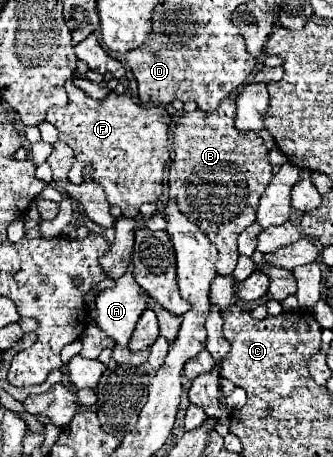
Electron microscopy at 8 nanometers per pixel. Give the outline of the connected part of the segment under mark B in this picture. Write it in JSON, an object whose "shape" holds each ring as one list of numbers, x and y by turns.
{"shape":[[226,99,214,113,206,113,200,109,184,113,174,127,174,159,168,173,170,199,186,217,190,217,194,225,204,229,208,239,216,245,216,269,220,275,232,275,238,261,236,239,248,225,254,223,258,199,264,193,266,185,272,181,272,165,268,163,268,149,264,147,262,137,258,133,238,133,238,129,234,127,234,117,236,105,232,103,232,99]]}

